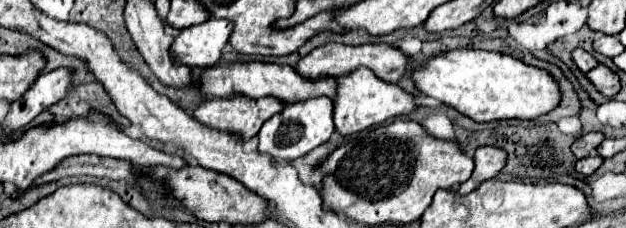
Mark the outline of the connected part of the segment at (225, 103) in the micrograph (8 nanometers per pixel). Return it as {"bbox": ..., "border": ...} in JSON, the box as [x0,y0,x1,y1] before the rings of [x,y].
{"bbox":[193,97,283,141],"border":[[[231,97],[231,99],[213,99],[201,103],[193,119],[199,123],[205,123],[213,129],[221,131],[233,131],[239,133],[243,141],[255,137],[261,129],[261,125],[279,113],[283,109],[283,103],[275,97],[263,97],[263,99],[247,99],[247,97]]]}

